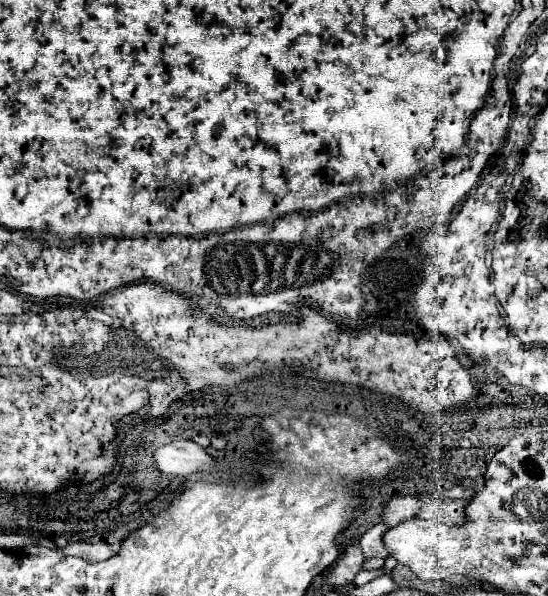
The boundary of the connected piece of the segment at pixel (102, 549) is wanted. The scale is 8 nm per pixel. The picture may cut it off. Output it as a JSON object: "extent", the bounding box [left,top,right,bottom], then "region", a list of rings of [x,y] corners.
{"extent":[59,543,115,563],"region":[[[69,543],[59,551],[63,551],[65,555],[77,555],[89,563],[99,563],[115,555],[115,551],[107,543]]]}

